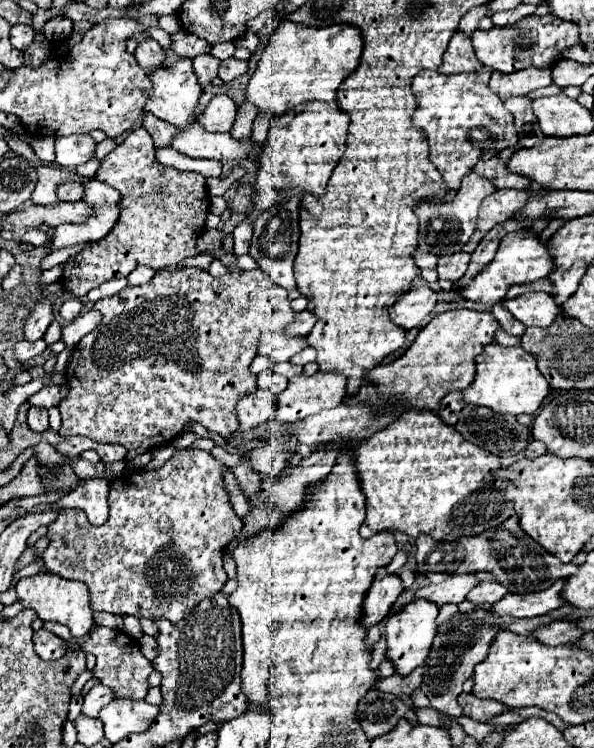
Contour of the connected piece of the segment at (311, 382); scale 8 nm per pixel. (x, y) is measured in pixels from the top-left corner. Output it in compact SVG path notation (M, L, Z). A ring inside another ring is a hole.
M342 373L298 375L278 395L276 419L292 423L322 409L332 409L342 399L346 399L346 377Z

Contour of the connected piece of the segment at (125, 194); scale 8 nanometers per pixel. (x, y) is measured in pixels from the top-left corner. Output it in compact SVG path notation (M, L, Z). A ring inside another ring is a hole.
M140 127L104 157L100 169L96 171L96 179L120 191L120 219L110 235L100 239L94 247L84 249L78 257L66 261L60 281L72 295L84 297L90 289L102 285L104 281L128 277L138 265L162 269L178 265L200 253L196 249L196 239L206 227L204 219L208 215L210 199L206 191L206 177L192 171L164 167L154 153L156 149L152 145L152 137L148 137L148 131Z

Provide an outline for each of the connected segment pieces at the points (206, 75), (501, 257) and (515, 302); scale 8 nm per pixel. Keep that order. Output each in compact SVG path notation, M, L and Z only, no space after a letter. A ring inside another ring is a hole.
M198 55L192 59L194 63L194 71L198 75L198 81L200 85L208 85L212 83L214 77L218 77L218 67L220 67L220 61L212 55Z
M532 231L508 233L508 237L504 237L504 241L500 243L496 257L484 269L480 269L468 285L458 289L458 293L466 301L478 301L484 305L494 305L496 301L502 301L506 297L506 291L510 285L546 279L550 273L552 273L552 257L548 255L546 243L542 243L538 239L538 233L532 233Z
M528 291L514 299L504 299L504 309L508 309L520 323L526 327L548 327L558 315L558 305L554 303L554 297L544 291Z

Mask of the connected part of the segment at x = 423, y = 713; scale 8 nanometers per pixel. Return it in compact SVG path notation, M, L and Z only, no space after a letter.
M432 707L414 709L414 713L416 713L416 717L418 717L418 723L422 723L422 725L434 725L434 727L440 725L440 715L438 715Z

